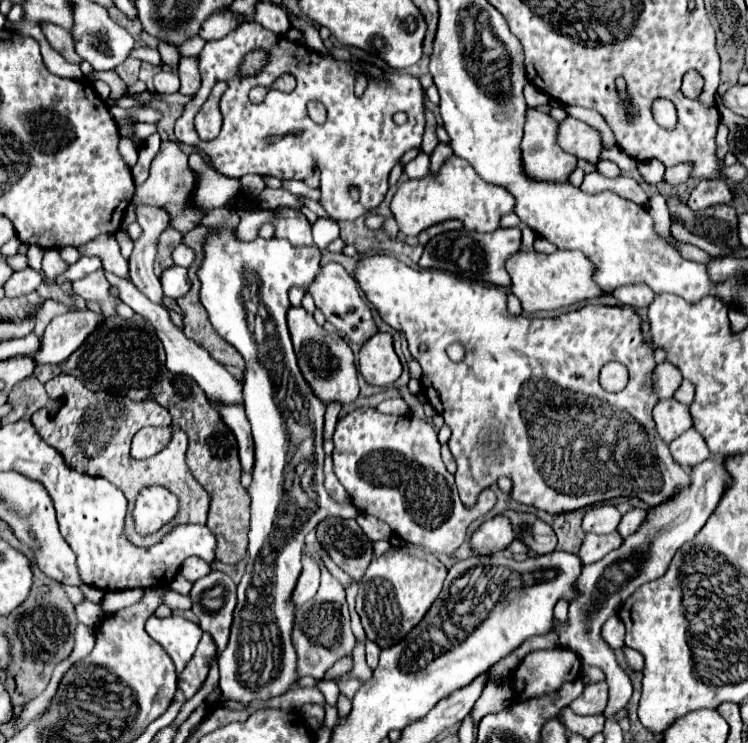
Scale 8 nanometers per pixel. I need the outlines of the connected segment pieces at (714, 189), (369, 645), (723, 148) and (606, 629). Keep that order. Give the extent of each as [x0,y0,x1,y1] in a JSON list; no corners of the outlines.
[[688,178,732,210],[366,640,380,670],[716,122,730,161],[602,616,624,650]]

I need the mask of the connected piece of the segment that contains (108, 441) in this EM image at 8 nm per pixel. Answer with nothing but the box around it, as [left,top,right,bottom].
[32,374,208,546]

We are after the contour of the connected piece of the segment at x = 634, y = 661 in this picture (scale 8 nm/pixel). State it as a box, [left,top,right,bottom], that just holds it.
[622,646,644,672]

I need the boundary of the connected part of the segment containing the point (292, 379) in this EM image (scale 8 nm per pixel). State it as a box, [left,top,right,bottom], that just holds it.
[198,228,360,704]

